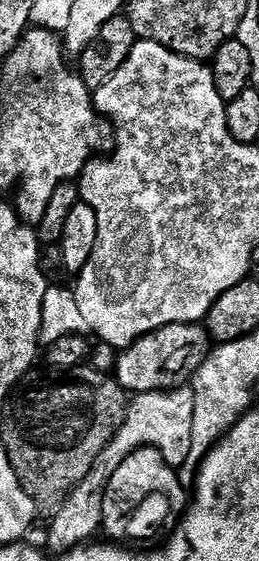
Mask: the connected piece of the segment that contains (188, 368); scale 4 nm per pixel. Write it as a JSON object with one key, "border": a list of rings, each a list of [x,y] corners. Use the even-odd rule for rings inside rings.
{"border":[[[202,324],[167,325],[137,339],[130,347],[118,354],[114,380],[119,382],[128,394],[162,393],[169,389],[186,386],[194,378],[195,372],[203,366],[213,342],[207,336]]]}

